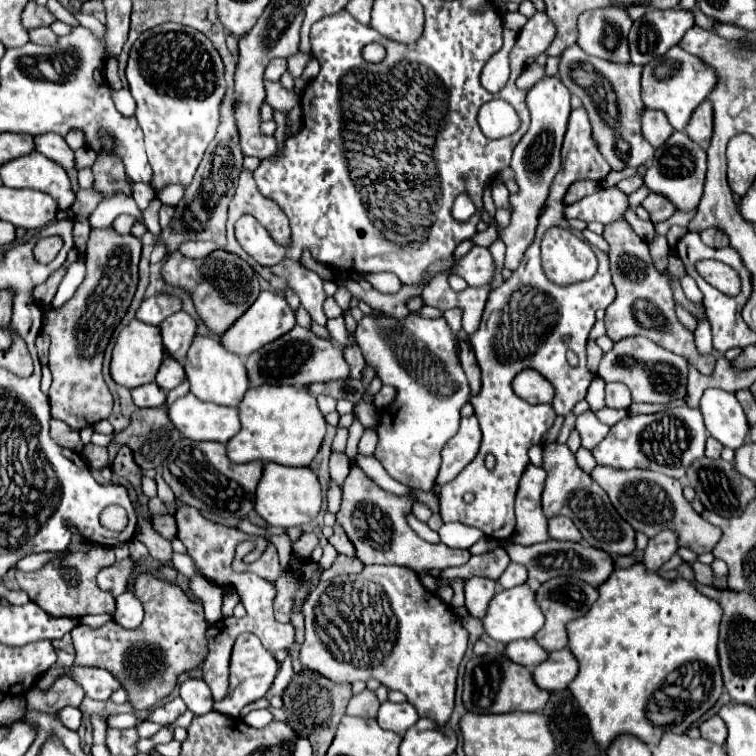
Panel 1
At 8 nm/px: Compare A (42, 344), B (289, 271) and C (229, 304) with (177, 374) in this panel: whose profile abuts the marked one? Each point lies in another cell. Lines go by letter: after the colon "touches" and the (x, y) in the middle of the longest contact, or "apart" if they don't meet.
A: apart
B: apart
C: apart

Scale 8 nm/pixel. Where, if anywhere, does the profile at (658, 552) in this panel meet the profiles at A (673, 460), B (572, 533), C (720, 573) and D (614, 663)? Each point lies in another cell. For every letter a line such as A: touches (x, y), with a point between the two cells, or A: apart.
A: apart
B: apart
C: apart
D: touches (648, 568)

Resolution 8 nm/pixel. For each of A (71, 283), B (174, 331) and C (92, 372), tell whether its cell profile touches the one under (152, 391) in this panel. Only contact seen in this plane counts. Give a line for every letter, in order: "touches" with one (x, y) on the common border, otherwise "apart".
A: apart
B: apart
C: apart

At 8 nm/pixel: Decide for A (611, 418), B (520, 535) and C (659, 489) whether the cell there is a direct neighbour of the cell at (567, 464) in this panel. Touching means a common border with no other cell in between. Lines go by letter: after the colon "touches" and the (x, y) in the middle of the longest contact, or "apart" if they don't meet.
A: apart
B: touches (542, 492)
C: touches (612, 503)

